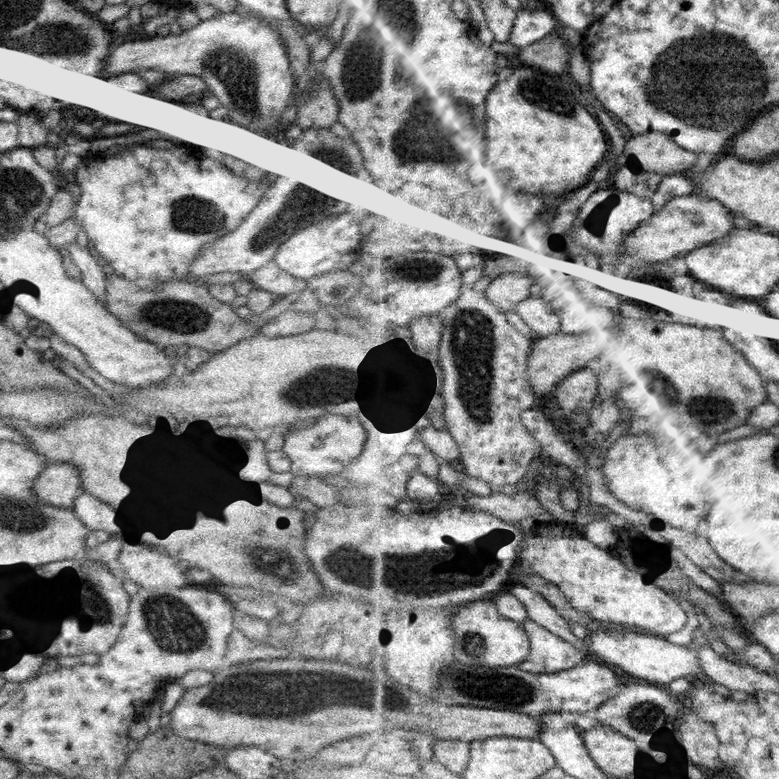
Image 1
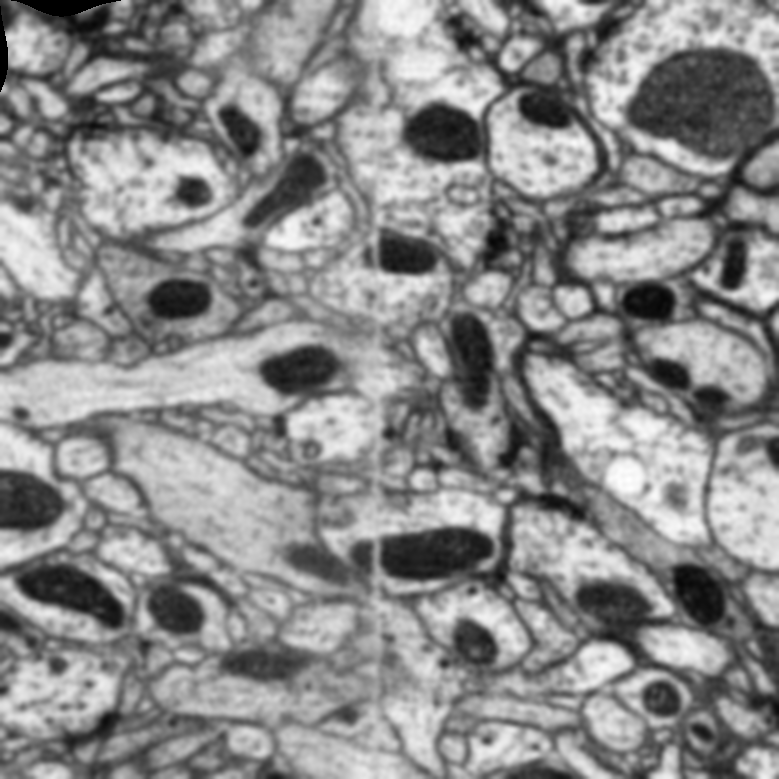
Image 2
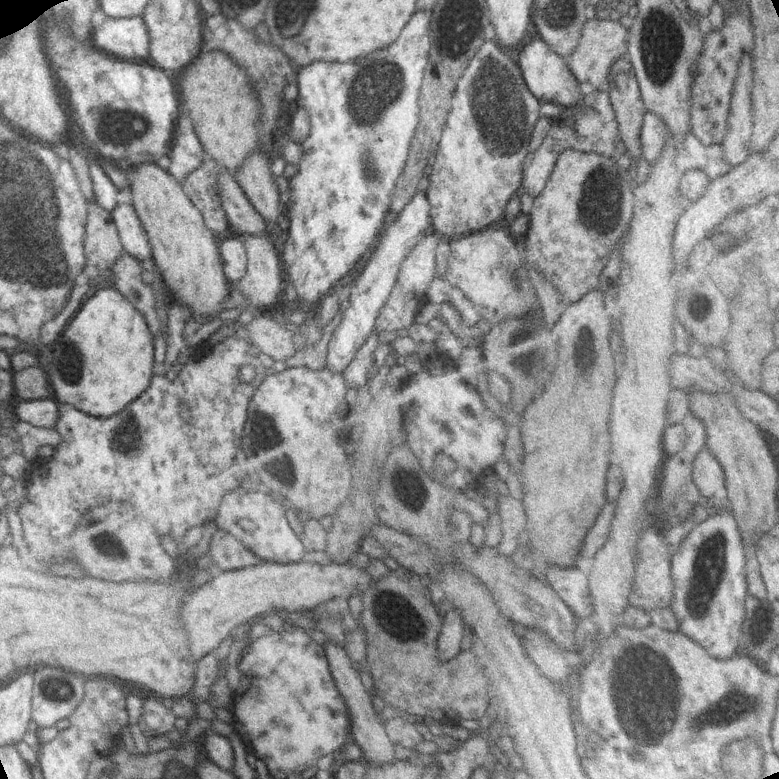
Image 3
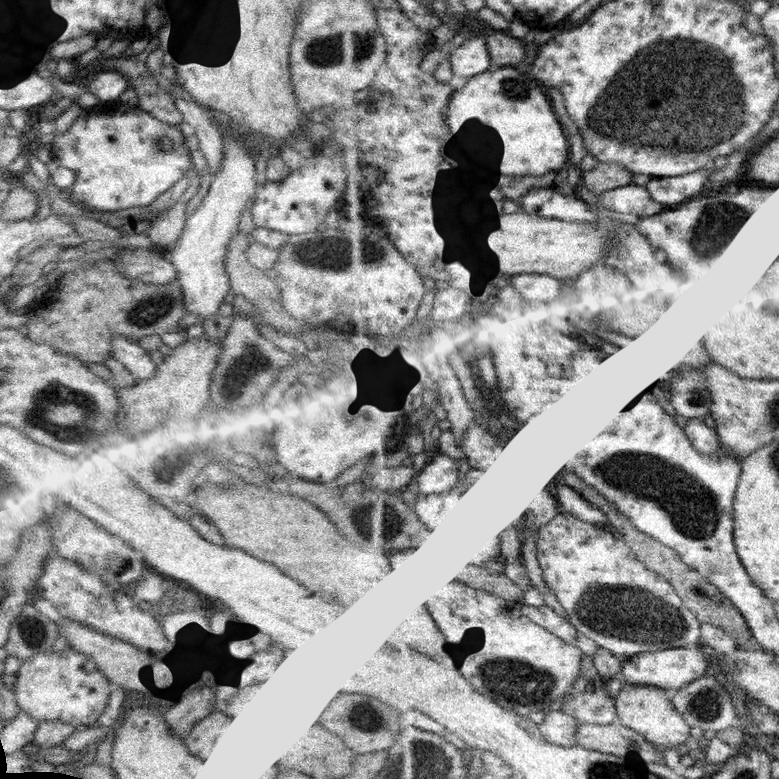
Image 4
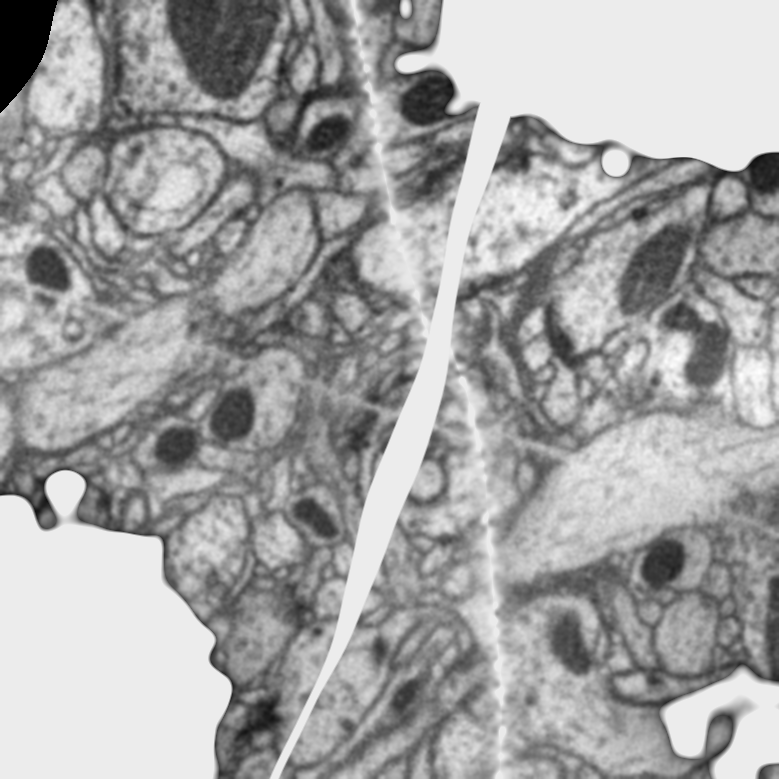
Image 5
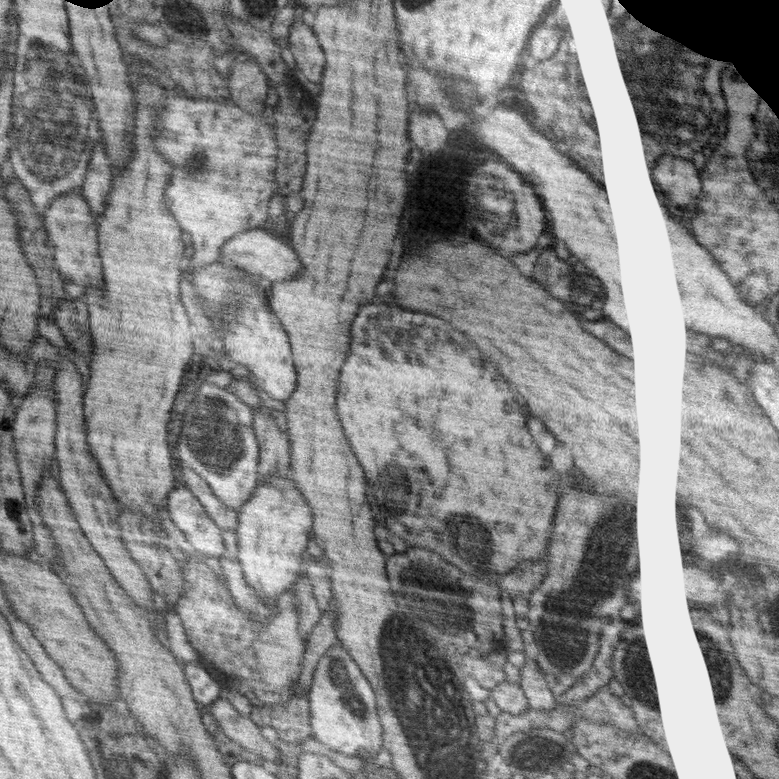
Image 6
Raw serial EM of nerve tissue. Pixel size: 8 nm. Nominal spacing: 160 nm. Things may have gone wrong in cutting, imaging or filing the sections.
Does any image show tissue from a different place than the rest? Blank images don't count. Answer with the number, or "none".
6

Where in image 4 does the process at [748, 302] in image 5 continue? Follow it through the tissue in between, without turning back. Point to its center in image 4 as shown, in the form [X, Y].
[560, 728]

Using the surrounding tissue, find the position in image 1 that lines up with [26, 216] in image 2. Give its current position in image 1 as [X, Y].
[29, 233]

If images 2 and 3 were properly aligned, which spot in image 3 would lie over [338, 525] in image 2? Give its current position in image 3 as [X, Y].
[534, 384]

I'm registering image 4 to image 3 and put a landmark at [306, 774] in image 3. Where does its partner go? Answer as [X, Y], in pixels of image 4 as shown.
[48, 154]

